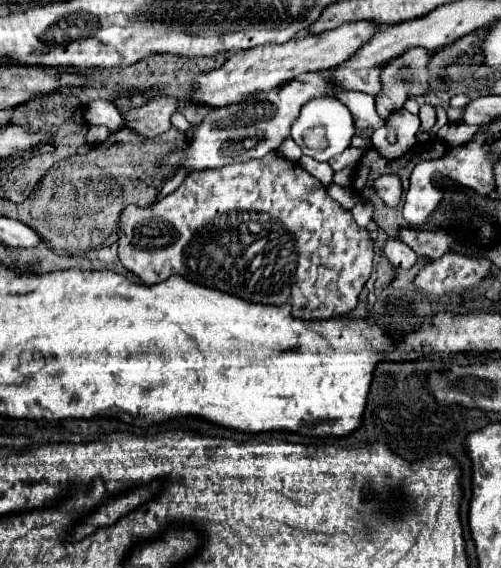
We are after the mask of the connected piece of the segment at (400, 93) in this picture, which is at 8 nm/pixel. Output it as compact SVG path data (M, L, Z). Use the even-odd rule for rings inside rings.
M415 47L411 51L405 51L399 59L391 61L391 65L385 67L383 75L381 75L381 83L383 83L383 95L377 95L377 113L381 119L385 119L389 113L397 111L403 107L403 103L409 99L409 97L417 97L417 95L423 95L427 93L431 87L437 87L439 79L435 75L431 75L427 71L427 55L431 51L427 49L421 49L421 47Z

